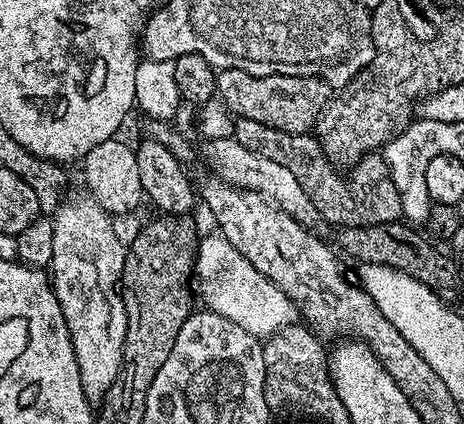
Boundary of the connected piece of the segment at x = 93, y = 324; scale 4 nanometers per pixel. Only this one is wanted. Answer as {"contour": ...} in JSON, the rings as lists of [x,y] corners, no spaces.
{"contour":[[[84,191],[67,197],[55,206],[50,280],[70,331],[82,389],[89,403],[96,407],[103,402],[106,391],[110,391],[124,362],[126,307],[120,294],[120,276],[124,270],[126,245],[120,242],[112,226],[113,218],[95,197]]]}

